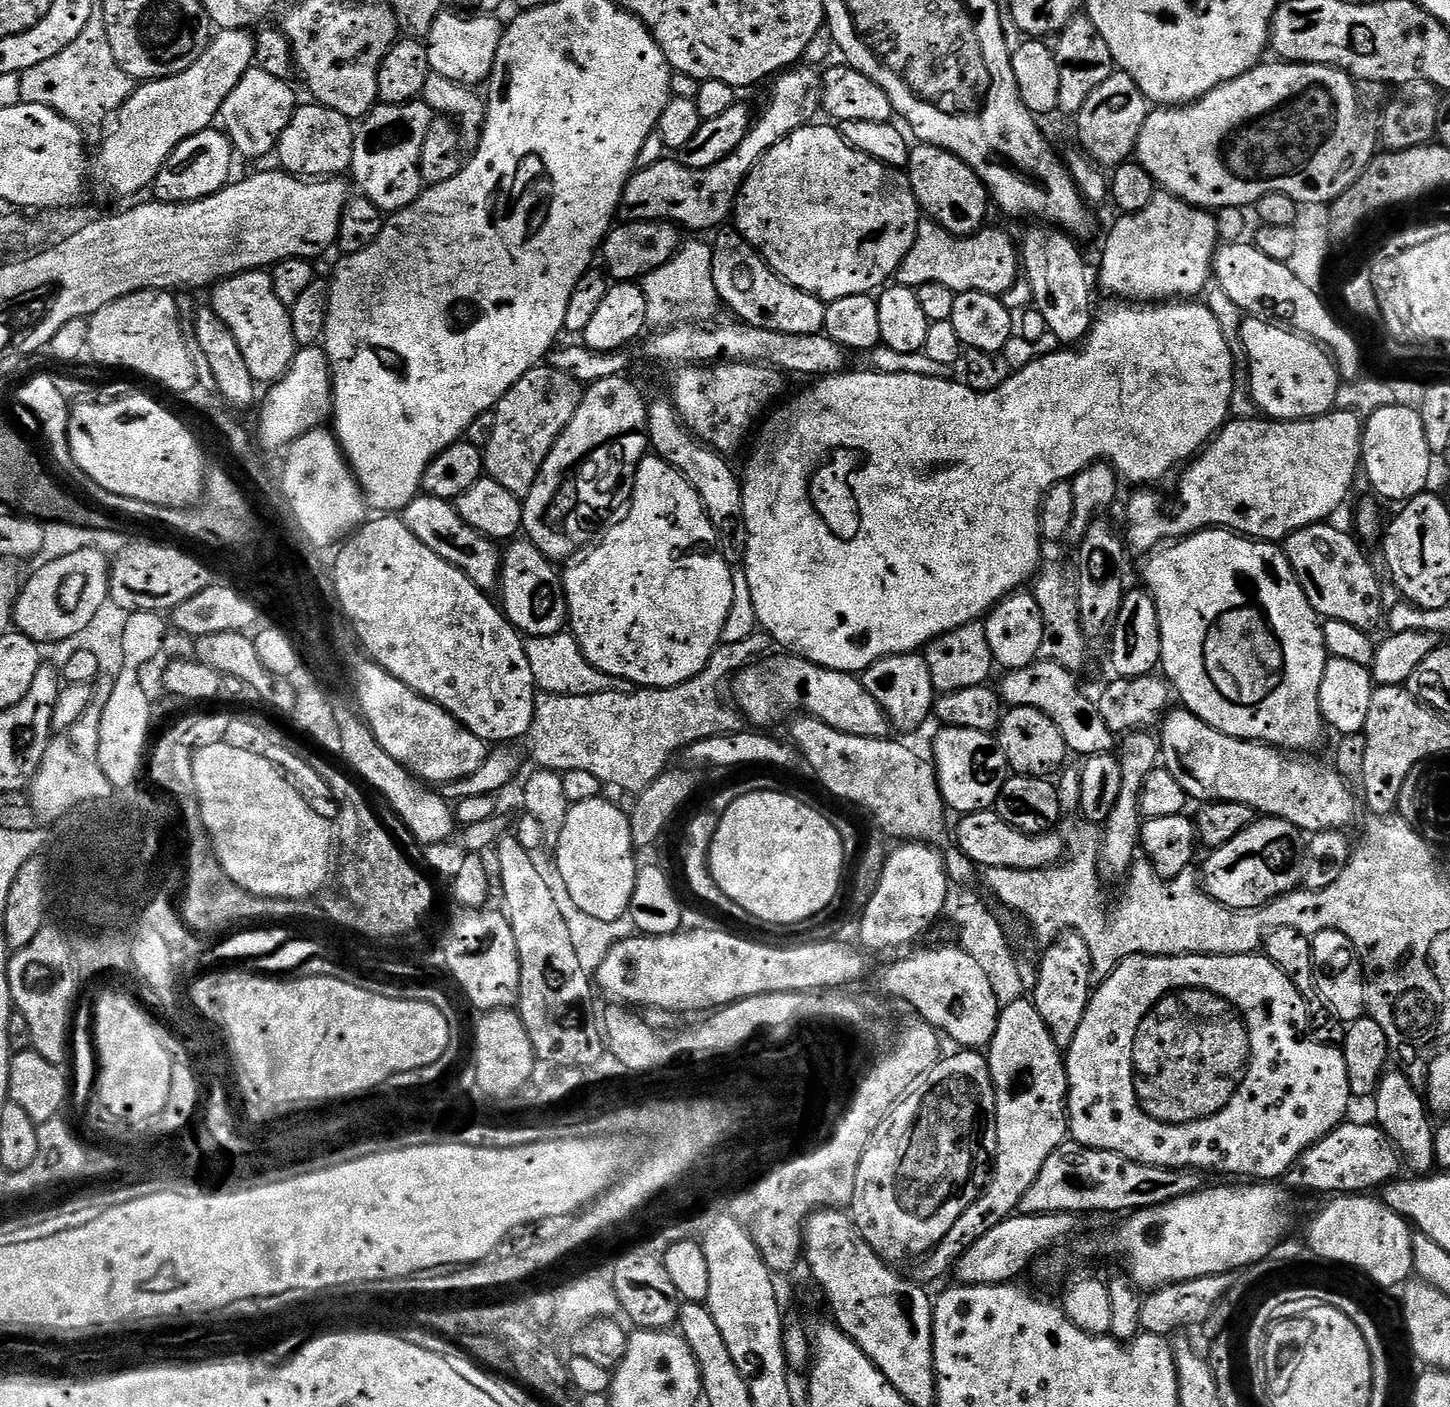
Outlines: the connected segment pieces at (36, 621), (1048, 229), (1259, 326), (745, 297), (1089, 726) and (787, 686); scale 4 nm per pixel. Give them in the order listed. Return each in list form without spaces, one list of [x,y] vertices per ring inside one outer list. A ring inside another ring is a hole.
[[[80,548],[77,552],[68,552],[49,564],[44,564],[32,577],[27,577],[21,587],[20,597],[16,600],[14,624],[25,636],[29,636],[35,644],[45,646],[62,639],[74,637],[80,630],[86,629],[94,622],[95,616],[104,603],[110,600],[108,595],[109,557],[104,557],[96,548]]]
[[[1043,222],[1032,227],[1036,228],[1025,234],[1024,244],[1022,240],[1022,272],[1025,277],[1028,275],[1026,283],[1033,294],[1032,303],[1061,345],[1079,345],[1087,337],[1094,319],[1092,284],[1088,281],[1084,256],[1072,241],[1075,239],[1064,229]]]
[[[1248,316],[1240,324],[1240,344],[1244,347],[1244,356],[1248,359],[1248,377],[1246,383],[1253,405],[1261,408],[1263,415],[1270,420],[1312,420],[1324,416],[1336,408],[1336,395],[1341,386],[1340,373],[1332,357],[1315,340],[1283,328],[1271,320],[1260,320],[1257,316]]]
[[[720,230],[715,233],[716,240],[712,246],[712,273],[714,286],[721,305],[725,304],[733,312],[737,321],[749,324],[762,330],[774,330],[778,334],[818,334],[824,331],[826,322],[826,304],[814,294],[806,294],[795,288],[790,282],[780,277],[768,263],[765,262],[756,247],[740,232]]]
[[[1041,659],[1029,668],[1013,668],[1003,673],[998,691],[1000,699],[1005,705],[1013,708],[1033,708],[1042,710],[1062,730],[1062,738],[1066,742],[1069,753],[1087,758],[1094,754],[1112,752],[1117,747],[1117,733],[1106,726],[1100,716],[1100,706],[1095,699],[1092,700],[1080,689],[1077,673],[1071,672],[1054,661]]]
[[[795,654],[784,655],[788,656],[753,662],[741,672],[737,672],[731,681],[730,692],[734,703],[744,713],[744,719],[749,725],[776,724],[783,716],[791,717],[801,712],[818,717],[822,722],[826,722],[826,726],[842,734],[870,738],[884,738],[889,735],[888,716],[882,706],[874,702],[863,679],[857,678],[851,672],[839,672],[812,664]]]

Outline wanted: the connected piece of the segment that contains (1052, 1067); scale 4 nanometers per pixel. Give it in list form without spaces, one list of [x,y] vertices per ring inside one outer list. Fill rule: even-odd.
[[[1031,999],[1003,1005],[998,1018],[998,1030],[988,1043],[986,1059],[992,1084],[996,1087],[996,1158],[988,1187],[950,1226],[950,1234],[915,1265],[911,1279],[921,1286],[951,1273],[960,1259],[978,1242],[978,1238],[994,1230],[998,1222],[1017,1215],[1026,1190],[1038,1182],[1046,1158],[1069,1139],[1068,1130],[1068,1069],[1066,1056],[1054,1042],[1042,1014],[1038,1014]]]

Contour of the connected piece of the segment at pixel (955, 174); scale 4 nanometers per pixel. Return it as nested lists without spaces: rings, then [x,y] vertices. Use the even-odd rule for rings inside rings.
[[[917,143],[909,151],[906,175],[920,204],[921,213],[935,220],[955,236],[972,236],[985,227],[990,209],[990,197],[984,183],[953,152],[942,150],[933,144]]]

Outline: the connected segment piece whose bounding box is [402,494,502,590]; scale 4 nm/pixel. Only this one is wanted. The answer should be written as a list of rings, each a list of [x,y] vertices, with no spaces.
[[[415,496],[402,513],[404,525],[434,554],[446,558],[456,568],[463,570],[474,582],[474,586],[485,590],[497,587],[500,579],[500,565],[502,563],[502,552],[487,536],[481,536],[464,519],[456,513],[455,507],[447,500],[439,500],[433,496]]]

